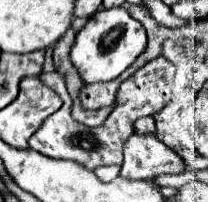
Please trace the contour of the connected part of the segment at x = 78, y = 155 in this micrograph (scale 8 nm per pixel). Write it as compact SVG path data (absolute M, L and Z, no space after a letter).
M154 58L150 60L144 68L140 68L136 74L132 74L128 80L124 80L116 92L116 100L112 106L110 116L104 120L102 126L98 128L90 128L84 124L78 124L72 116L70 116L70 108L72 108L72 100L66 92L64 86L64 78L58 72L50 72L50 74L42 74L40 80L42 84L46 84L48 88L52 88L60 98L62 98L62 108L56 110L54 114L50 114L42 126L32 134L30 138L30 148L50 156L50 158L60 158L60 160L74 160L78 164L82 164L88 170L96 170L98 166L106 166L106 164L122 164L122 146L126 142L126 138L130 138L132 134L132 124L134 120L142 118L142 116L150 116L158 110L162 110L170 98L172 98L172 78L176 74L176 66L164 58Z

